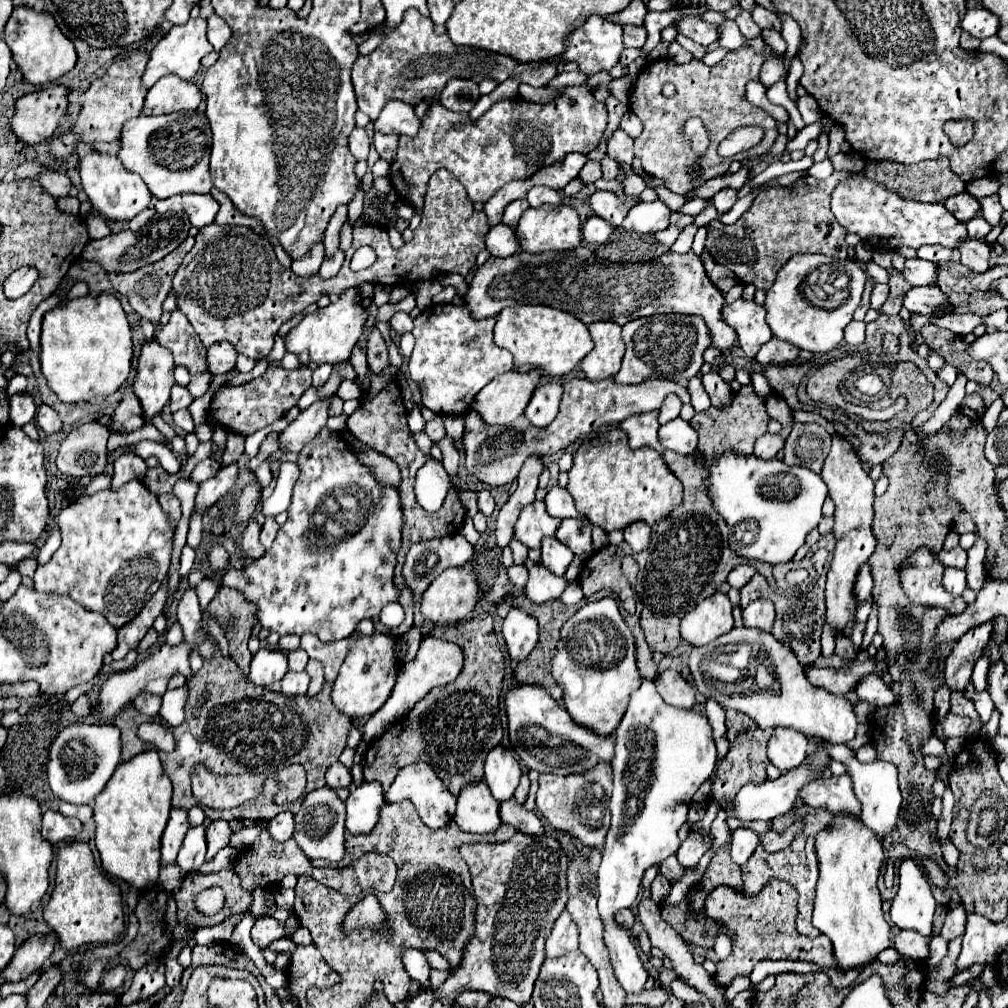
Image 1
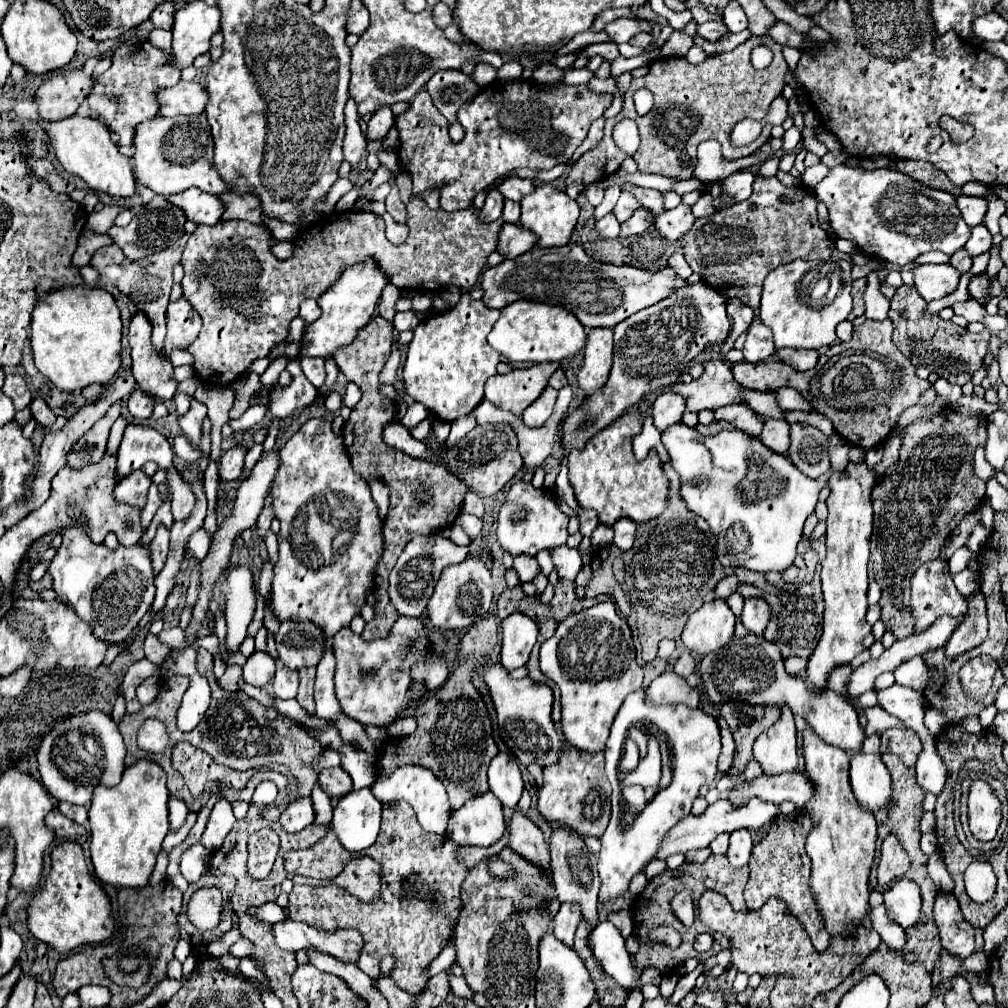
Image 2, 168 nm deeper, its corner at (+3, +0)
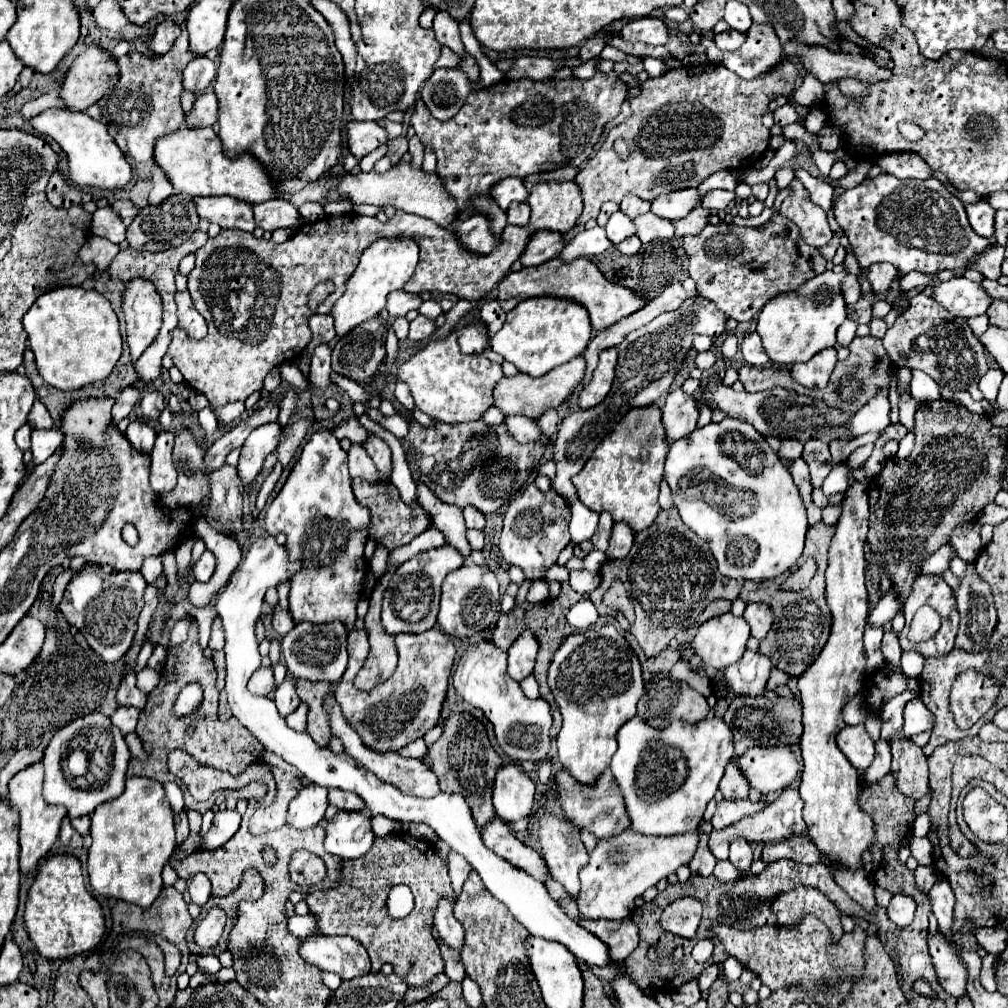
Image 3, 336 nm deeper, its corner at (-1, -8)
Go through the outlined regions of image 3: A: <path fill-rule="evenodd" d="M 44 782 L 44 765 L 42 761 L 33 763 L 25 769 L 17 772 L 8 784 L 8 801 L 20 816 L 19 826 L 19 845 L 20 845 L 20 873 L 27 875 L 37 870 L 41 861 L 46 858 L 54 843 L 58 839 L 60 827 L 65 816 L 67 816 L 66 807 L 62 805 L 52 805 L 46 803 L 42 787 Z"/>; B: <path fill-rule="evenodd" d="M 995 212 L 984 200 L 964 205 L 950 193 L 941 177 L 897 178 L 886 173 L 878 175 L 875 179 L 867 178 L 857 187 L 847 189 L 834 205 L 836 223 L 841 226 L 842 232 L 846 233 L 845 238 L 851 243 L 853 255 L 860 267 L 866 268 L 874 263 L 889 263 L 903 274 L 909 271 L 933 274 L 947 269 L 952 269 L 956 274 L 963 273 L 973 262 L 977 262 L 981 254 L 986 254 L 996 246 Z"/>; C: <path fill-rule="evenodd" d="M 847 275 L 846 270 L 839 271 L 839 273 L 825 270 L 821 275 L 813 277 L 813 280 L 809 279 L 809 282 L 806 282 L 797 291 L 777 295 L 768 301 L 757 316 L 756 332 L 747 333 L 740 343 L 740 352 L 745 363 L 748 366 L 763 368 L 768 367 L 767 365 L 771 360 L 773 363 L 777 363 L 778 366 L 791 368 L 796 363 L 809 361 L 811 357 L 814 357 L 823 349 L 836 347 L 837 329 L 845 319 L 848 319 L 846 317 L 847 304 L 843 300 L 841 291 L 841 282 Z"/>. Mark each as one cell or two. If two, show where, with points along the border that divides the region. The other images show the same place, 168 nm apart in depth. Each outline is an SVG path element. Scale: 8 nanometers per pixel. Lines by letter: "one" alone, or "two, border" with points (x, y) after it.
A: one
B: two, border (964, 205), (964, 211), (970, 226), (981, 236), (993, 238)
C: two, border (756, 332), (760, 337), (764, 353), (769, 360)

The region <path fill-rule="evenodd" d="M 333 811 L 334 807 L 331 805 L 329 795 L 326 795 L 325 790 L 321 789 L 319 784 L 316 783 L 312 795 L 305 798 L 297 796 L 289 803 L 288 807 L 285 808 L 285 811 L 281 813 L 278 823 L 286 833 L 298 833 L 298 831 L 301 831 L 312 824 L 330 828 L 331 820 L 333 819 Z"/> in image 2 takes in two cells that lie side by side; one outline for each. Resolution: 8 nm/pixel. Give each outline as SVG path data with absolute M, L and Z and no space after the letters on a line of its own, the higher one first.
M316 783L310 797L314 809L314 821L312 821L312 824L317 826L327 826L327 828L330 828L334 807L331 805L329 795L326 795L325 790L321 789L319 784Z
M297 796L281 813L278 823L286 833L298 833L312 825L314 809L311 797Z

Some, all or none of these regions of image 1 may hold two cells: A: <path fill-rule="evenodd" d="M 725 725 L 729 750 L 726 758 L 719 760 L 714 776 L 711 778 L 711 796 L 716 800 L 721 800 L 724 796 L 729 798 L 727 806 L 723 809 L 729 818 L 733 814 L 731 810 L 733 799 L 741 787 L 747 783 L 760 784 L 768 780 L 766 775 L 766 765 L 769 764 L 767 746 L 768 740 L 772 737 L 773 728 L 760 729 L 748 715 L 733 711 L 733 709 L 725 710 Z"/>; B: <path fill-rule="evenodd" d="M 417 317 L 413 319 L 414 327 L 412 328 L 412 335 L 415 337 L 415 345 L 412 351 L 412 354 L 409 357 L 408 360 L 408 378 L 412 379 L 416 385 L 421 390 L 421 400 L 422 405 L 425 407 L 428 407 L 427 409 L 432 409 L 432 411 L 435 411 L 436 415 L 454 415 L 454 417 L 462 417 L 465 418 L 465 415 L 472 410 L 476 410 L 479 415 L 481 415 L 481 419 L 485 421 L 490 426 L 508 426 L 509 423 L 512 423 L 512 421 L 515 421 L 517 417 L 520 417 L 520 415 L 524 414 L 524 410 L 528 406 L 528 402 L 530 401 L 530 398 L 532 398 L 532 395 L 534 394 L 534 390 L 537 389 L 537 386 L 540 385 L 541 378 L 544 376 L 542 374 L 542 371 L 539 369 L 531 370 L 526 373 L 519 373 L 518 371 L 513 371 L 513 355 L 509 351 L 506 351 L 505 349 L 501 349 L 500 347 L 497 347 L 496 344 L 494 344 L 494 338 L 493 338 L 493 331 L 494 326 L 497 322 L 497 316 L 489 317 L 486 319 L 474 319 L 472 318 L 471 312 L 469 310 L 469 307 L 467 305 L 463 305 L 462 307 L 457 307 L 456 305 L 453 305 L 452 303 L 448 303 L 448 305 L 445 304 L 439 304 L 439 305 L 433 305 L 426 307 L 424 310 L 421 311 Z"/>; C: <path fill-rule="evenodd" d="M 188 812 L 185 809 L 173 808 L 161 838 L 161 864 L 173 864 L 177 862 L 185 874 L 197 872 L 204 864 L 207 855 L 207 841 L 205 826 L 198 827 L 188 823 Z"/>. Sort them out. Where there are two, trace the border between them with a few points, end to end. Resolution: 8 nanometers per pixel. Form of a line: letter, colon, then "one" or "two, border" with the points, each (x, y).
A: one
B: two, border (512, 371), (502, 372), (494, 376), (475, 395), (472, 404), (473, 409)
C: two, border (190, 825), (177, 850), (176, 861)

